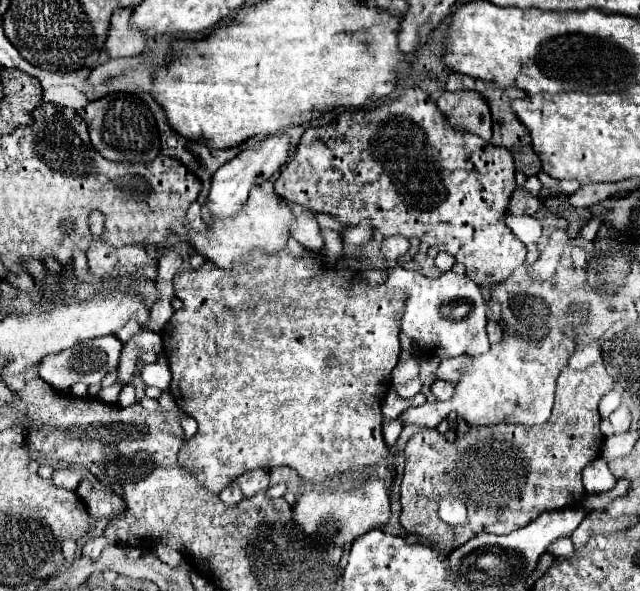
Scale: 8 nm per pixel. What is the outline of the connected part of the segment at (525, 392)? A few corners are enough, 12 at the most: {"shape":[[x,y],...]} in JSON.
{"shape":[[504,335],[472,357],[452,399],[400,415],[436,427],[542,425],[576,343]]}

